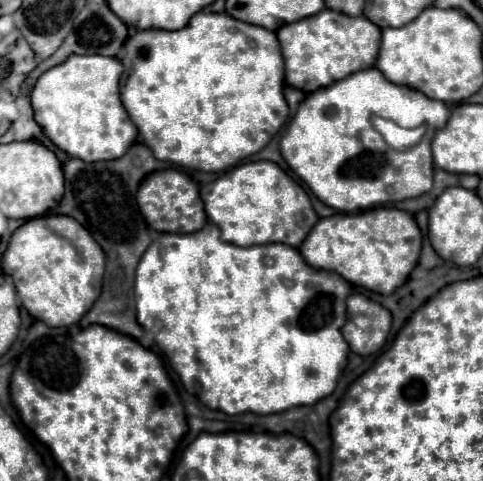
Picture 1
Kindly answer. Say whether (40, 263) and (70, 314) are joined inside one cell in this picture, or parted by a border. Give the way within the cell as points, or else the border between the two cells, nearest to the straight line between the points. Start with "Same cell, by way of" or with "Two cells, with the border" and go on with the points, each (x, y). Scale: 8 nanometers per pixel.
Same cell, by way of (51, 285)

